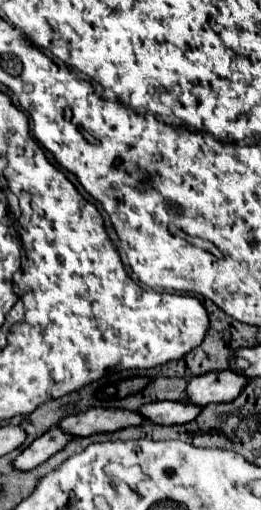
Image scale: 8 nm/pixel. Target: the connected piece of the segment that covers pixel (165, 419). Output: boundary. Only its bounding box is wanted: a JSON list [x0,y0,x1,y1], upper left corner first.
[140,402,200,424]

